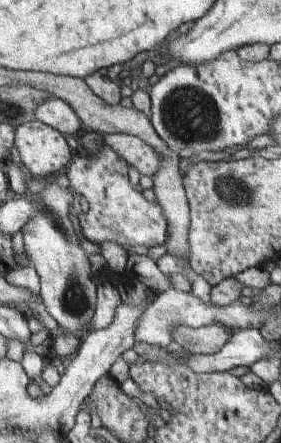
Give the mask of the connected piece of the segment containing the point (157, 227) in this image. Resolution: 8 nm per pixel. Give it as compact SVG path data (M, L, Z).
M107 143L98 155L78 154L75 157L65 173L74 194L80 194L88 203L88 212L83 213L87 225L77 225L78 231L90 243L101 245L104 241L112 241L125 251L128 246L149 249L166 244L168 221L164 211L157 201L148 201L142 189L132 186L128 165L128 161Z

